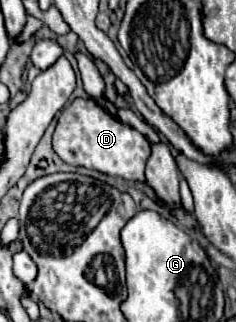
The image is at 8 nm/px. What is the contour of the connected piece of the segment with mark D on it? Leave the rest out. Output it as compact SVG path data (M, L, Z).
M75 98L57 120L53 132L55 152L69 164L99 170L121 180L145 180L145 162L151 154L149 142L143 134L125 122L119 122L93 98Z

